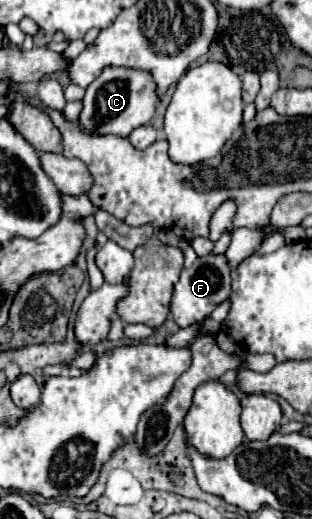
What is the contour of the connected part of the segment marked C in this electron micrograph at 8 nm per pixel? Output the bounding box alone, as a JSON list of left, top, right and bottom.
[80,66,158,136]

